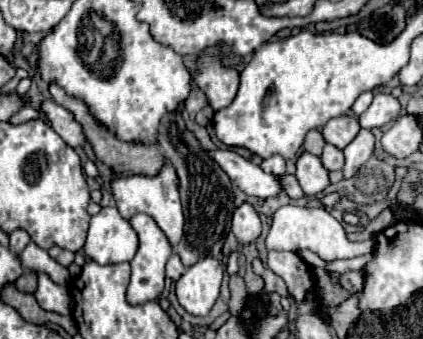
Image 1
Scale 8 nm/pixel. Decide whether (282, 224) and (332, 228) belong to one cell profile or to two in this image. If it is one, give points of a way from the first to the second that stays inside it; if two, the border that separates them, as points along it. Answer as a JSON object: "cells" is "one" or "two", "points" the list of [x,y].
{"cells":"one","points":[[281,223]]}

